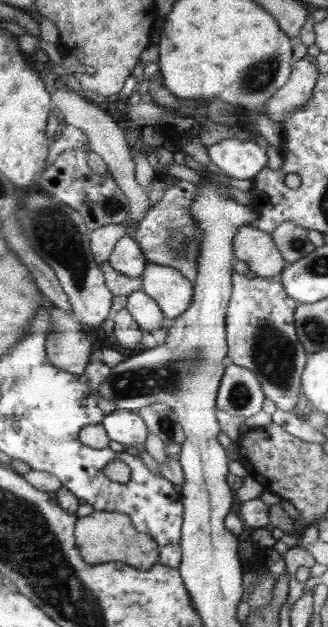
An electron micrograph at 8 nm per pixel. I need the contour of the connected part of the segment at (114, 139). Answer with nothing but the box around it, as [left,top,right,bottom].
[51,80,150,225]

